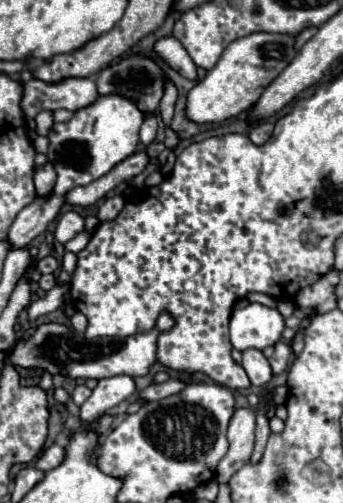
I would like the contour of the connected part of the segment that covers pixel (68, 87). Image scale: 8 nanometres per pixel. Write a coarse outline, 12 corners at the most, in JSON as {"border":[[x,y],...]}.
{"border":[[93,77],[59,83],[31,79],[21,107],[33,119],[39,111],[77,111],[97,99]]}

